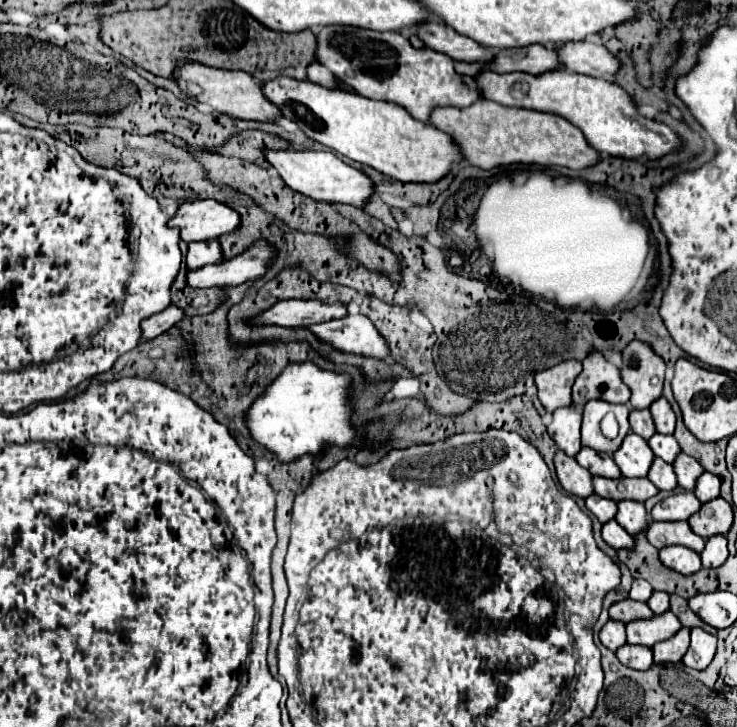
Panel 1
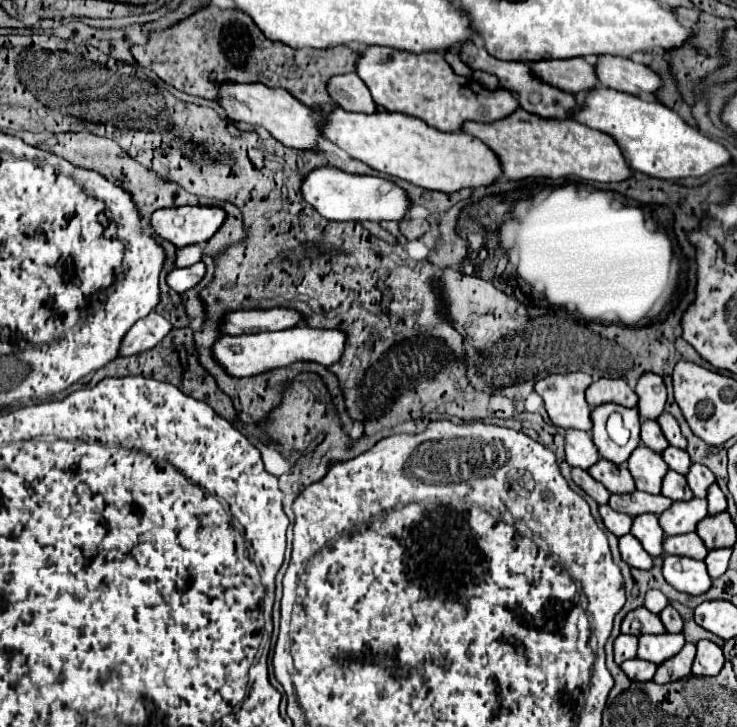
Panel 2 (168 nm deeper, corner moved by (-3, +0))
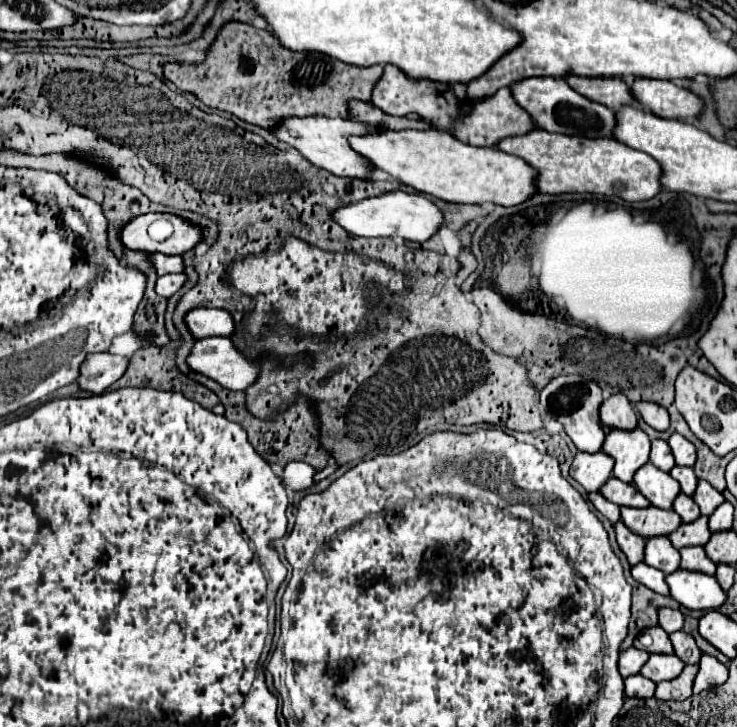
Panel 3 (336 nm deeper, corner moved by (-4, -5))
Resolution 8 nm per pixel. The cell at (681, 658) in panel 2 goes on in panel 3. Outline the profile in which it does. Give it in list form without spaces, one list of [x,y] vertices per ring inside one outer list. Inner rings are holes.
[[[684,666],[682,674],[678,678],[674,678],[674,682],[658,684],[654,696],[658,700],[676,700],[676,702],[690,698],[696,674],[698,674],[698,666]]]

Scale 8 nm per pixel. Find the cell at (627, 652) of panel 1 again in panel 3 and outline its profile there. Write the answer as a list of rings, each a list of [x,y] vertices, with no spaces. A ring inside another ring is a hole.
[[[640,674],[630,676],[626,680],[626,696],[628,698],[652,698],[654,696],[654,682],[650,682],[648,678],[642,678]]]

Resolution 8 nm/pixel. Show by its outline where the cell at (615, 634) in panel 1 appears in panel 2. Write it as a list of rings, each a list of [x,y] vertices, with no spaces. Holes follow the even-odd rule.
[[[621,633],[613,643],[613,651],[615,651],[615,661],[619,665],[627,659],[633,659],[637,655],[637,637]]]

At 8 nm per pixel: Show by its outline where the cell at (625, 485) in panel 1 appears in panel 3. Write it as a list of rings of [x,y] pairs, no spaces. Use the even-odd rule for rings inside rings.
[[[624,506],[622,522],[634,534],[648,540],[654,536],[670,536],[674,530],[680,528],[682,518],[678,518],[674,510],[658,510],[654,506],[650,506],[650,510],[626,510]]]

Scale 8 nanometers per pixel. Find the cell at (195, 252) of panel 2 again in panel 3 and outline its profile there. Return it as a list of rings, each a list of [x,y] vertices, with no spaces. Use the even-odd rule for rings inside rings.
[[[150,254],[148,256],[150,264],[154,266],[158,276],[172,274],[172,272],[184,272],[182,266],[182,256],[164,256],[164,254]]]

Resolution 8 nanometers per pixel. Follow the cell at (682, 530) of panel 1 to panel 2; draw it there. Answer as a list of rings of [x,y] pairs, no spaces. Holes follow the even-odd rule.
[[[685,533],[681,537],[665,537],[663,551],[667,555],[683,555],[691,559],[705,559],[705,555],[709,553],[705,549],[705,543],[697,537],[697,533]]]

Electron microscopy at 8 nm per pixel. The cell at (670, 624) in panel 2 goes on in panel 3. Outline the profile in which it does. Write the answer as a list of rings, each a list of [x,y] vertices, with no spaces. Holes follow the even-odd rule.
[[[686,632],[670,634],[670,640],[674,644],[674,654],[684,662],[684,664],[698,664],[700,662],[700,650],[694,642],[694,638]]]

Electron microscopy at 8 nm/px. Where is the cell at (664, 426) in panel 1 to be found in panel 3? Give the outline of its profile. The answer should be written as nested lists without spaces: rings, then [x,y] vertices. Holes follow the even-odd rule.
[[[672,434],[670,440],[668,440],[670,448],[672,448],[672,454],[674,454],[674,460],[678,466],[694,466],[696,462],[696,448],[692,446],[690,440],[686,440],[682,434]]]

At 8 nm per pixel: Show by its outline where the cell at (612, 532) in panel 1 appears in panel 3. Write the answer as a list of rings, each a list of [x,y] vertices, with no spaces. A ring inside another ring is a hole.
[[[642,562],[642,566],[632,566],[632,576],[636,582],[640,582],[642,586],[654,590],[656,594],[668,596],[668,584],[666,584],[666,576],[660,570],[654,570],[652,566],[646,566]]]

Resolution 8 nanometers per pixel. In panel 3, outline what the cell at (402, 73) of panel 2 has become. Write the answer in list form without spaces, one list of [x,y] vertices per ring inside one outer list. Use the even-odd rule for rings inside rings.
[[[386,66],[386,74],[382,76],[382,82],[374,88],[374,106],[378,106],[384,114],[390,116],[406,116],[406,114],[418,114],[424,122],[432,124],[438,130],[454,134],[458,140],[470,144],[470,146],[496,146],[502,138],[510,136],[522,136],[532,130],[536,130],[534,118],[518,106],[518,102],[512,96],[510,88],[500,88],[494,96],[482,98],[478,102],[472,102],[472,112],[462,114],[460,102],[456,100],[454,92],[446,84],[422,80],[422,82],[410,82],[396,66]]]

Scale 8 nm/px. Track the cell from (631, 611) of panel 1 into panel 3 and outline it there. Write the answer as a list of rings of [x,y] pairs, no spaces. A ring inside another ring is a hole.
[[[654,628],[654,630],[648,630],[648,634],[652,636],[652,646],[648,648],[650,654],[674,654],[674,648],[672,648],[672,642],[668,638],[668,634],[662,630],[662,628]]]

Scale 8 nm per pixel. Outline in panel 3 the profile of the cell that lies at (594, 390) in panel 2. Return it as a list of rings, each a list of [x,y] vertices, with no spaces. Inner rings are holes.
[[[616,394],[610,400],[604,400],[600,418],[602,418],[602,424],[608,428],[634,430],[634,426],[636,426],[636,414],[634,414],[630,402],[626,402],[624,394]]]

